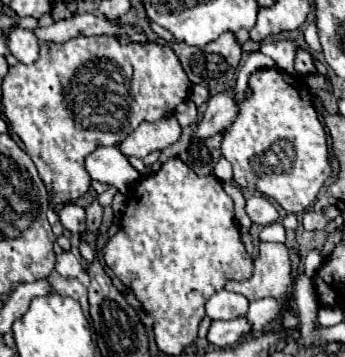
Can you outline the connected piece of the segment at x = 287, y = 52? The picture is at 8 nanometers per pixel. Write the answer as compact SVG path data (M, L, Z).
M276 41L270 45L262 45L260 51L276 61L276 65L286 71L288 75L296 75L294 69L294 55L296 55L296 45L290 41Z

